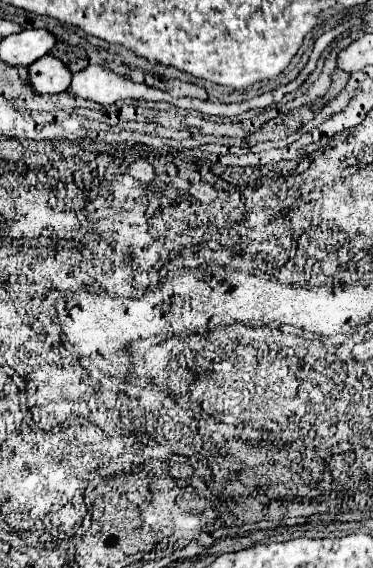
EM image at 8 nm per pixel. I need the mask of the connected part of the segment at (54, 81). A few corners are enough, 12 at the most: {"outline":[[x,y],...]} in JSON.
{"outline":[[50,54],[30,66],[30,82],[40,94],[68,90],[72,72]]}

